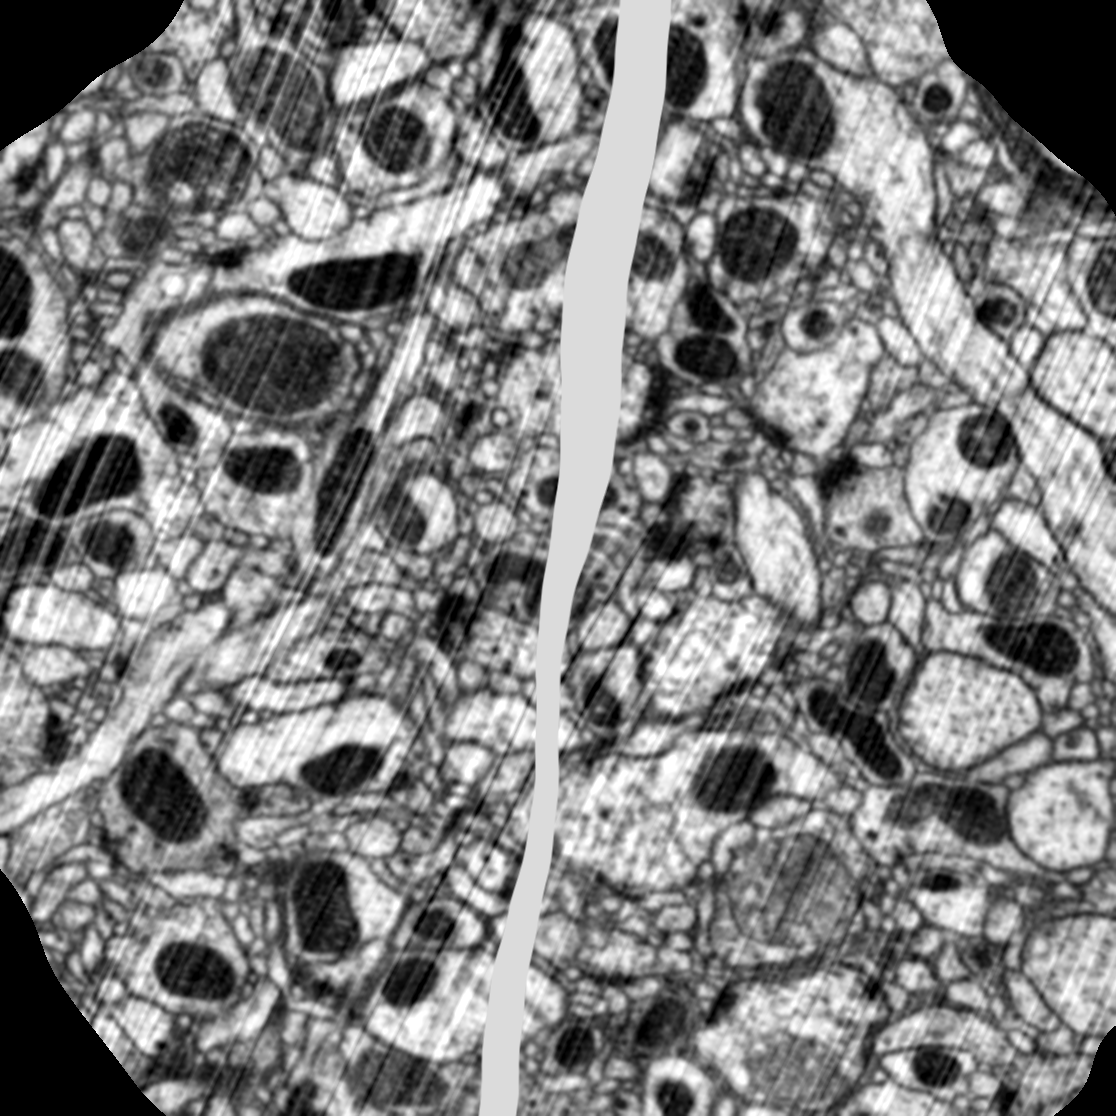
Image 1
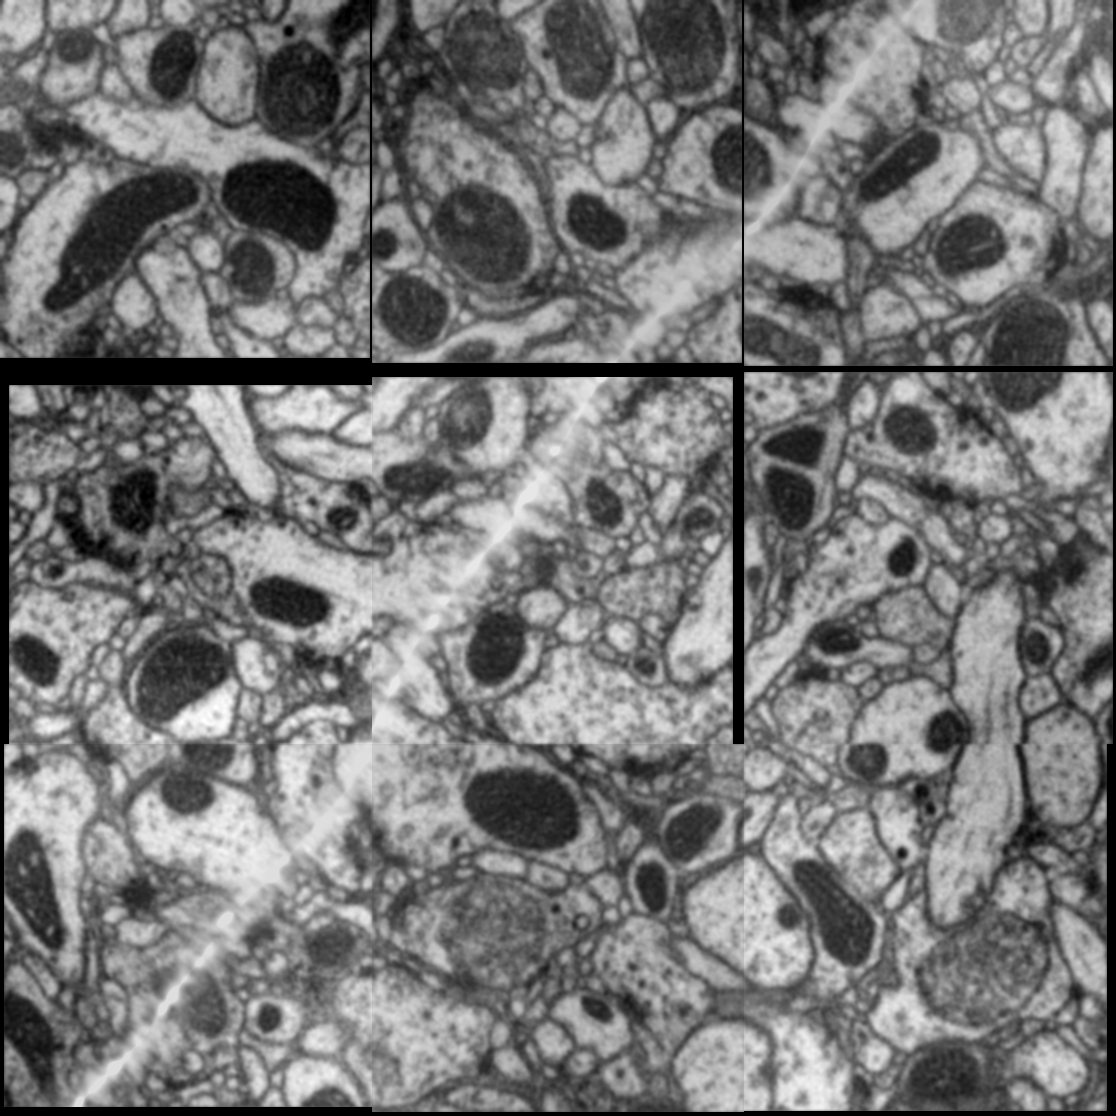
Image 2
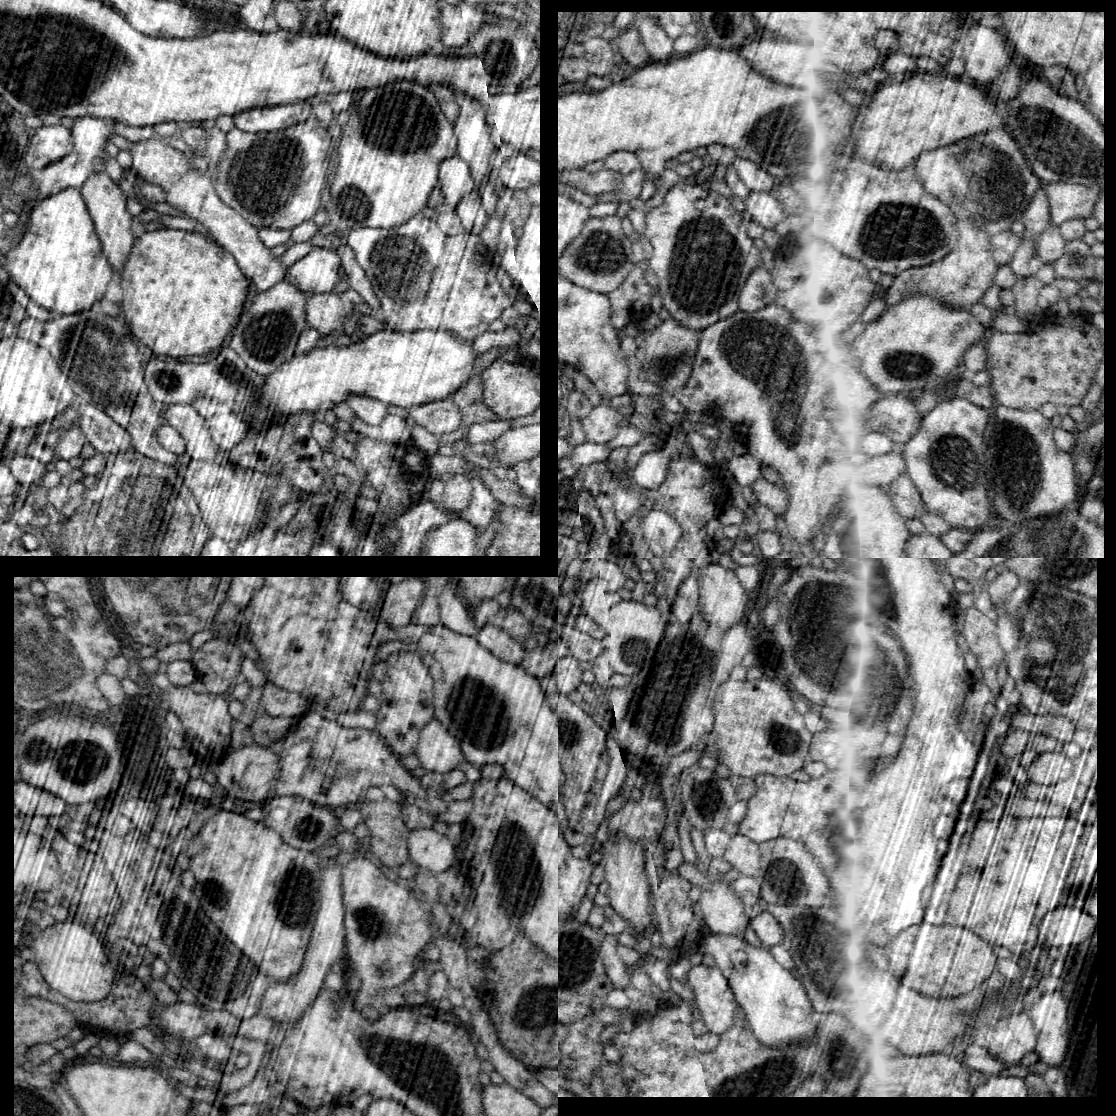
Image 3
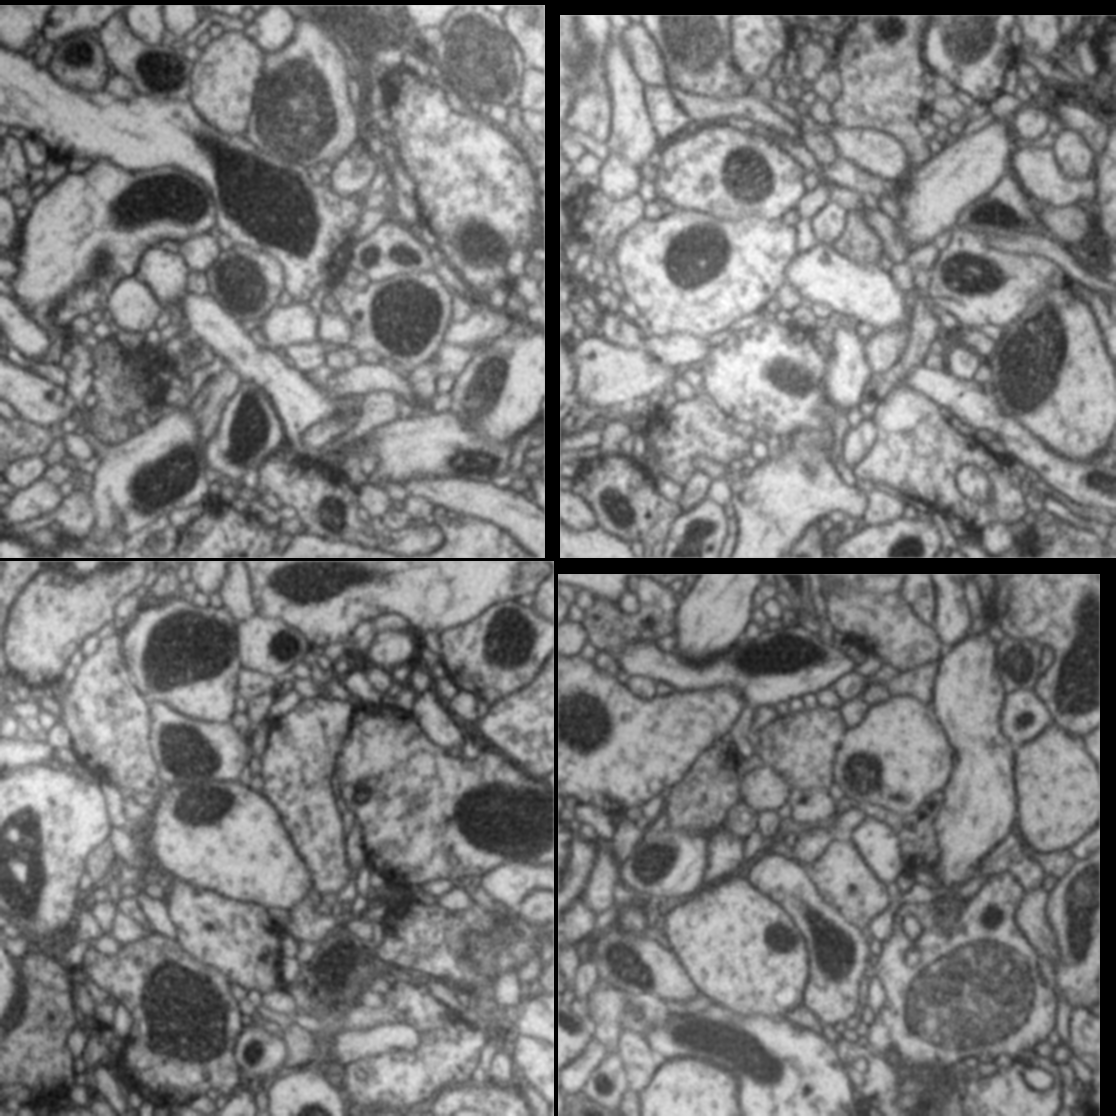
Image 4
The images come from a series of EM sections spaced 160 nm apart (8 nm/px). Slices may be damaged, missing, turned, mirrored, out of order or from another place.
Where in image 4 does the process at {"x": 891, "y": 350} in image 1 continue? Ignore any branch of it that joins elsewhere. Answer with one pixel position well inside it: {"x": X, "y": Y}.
{"x": 918, "y": 589}

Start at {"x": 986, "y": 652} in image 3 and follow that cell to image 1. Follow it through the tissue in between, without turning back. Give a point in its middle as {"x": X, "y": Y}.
{"x": 237, "y": 226}

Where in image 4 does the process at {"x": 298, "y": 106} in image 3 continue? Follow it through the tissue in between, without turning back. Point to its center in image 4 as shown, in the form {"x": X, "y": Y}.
{"x": 878, "y": 844}

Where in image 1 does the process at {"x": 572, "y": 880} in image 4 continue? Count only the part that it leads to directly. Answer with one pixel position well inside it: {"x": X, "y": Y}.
{"x": 735, "y": 838}

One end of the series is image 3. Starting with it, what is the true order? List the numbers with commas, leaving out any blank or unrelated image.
3, 1, 2, 4

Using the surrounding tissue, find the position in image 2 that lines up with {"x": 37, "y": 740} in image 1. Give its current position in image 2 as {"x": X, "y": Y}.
{"x": 60, "y": 351}

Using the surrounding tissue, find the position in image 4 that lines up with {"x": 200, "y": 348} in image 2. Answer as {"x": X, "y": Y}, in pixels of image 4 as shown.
{"x": 193, "y": 360}

